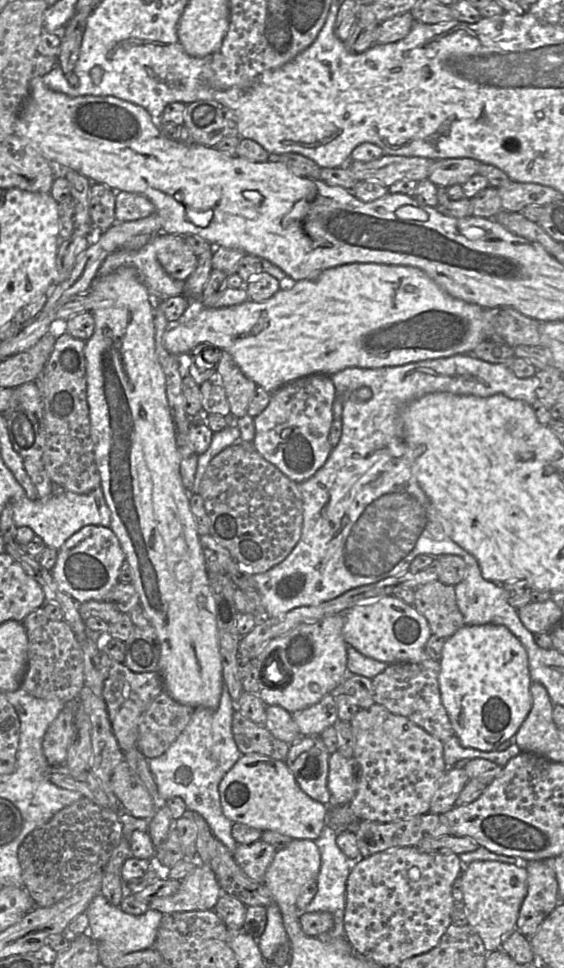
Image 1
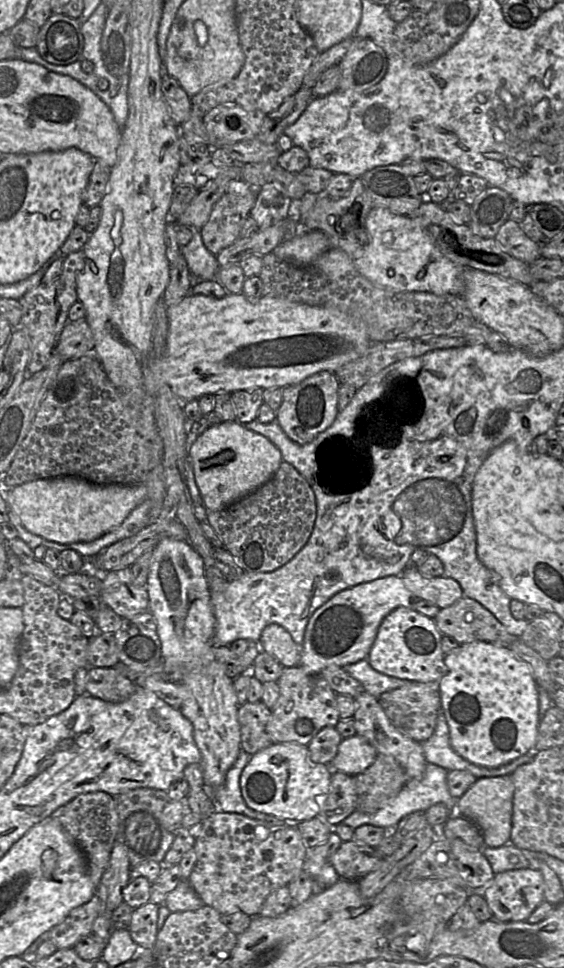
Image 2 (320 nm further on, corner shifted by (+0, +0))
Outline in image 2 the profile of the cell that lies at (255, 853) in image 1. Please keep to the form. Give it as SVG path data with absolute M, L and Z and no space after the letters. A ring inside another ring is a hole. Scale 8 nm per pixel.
M218 811L202 820L195 829L194 849L197 861L189 882L205 905L215 908L221 915L243 912L251 917L258 916L267 897L276 889L288 886L290 881L302 870L309 847L296 825L285 824L273 827L264 821L246 815Z

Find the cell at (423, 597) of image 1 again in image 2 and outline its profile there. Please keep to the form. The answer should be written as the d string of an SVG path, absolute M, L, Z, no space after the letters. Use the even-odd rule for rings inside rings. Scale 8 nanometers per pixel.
M465 596L450 606L441 608L433 620L443 635L453 637L460 645L474 641L483 641L495 646L509 648L514 641L521 640L521 636L510 634L504 625L478 601Z

